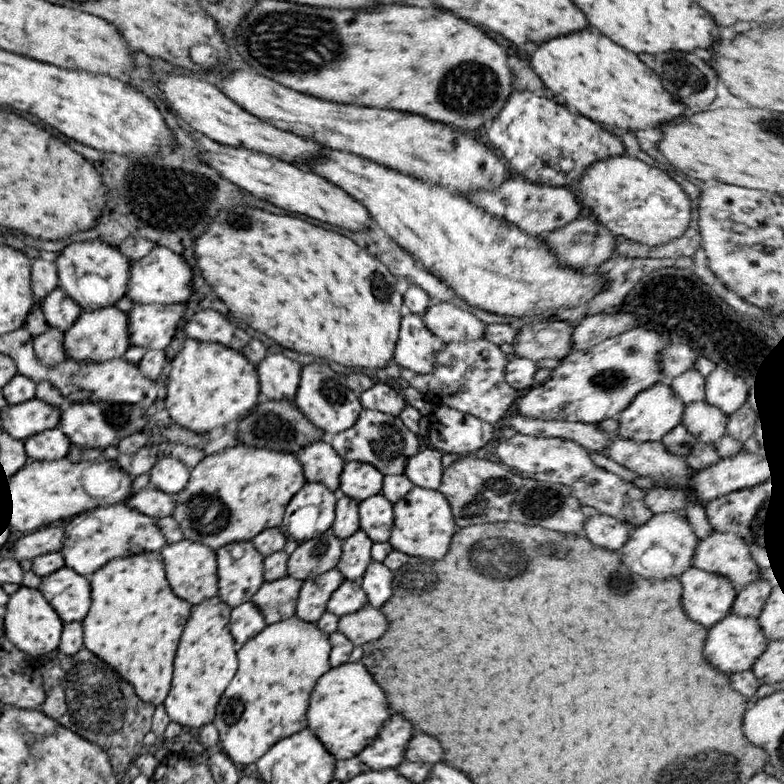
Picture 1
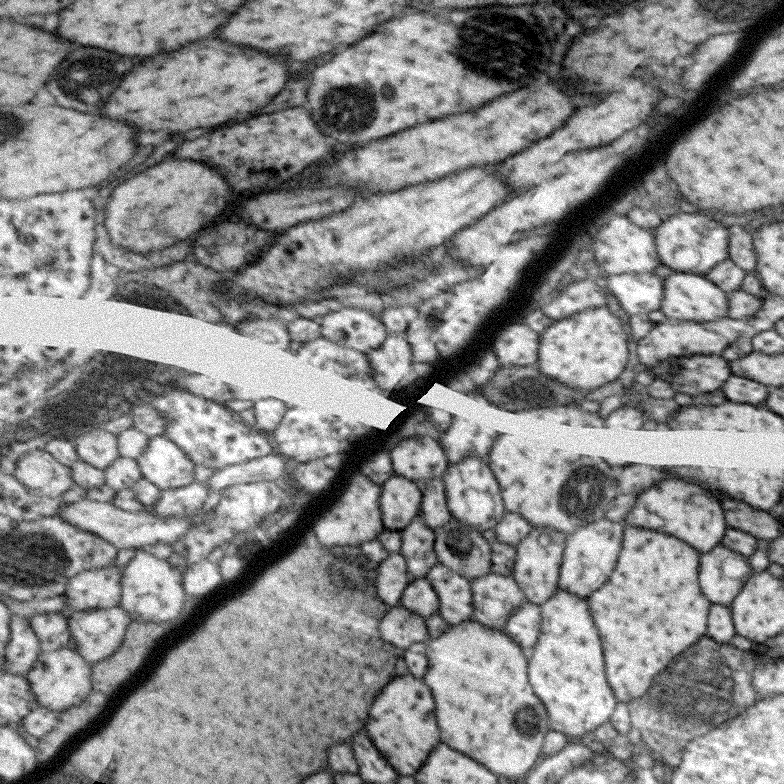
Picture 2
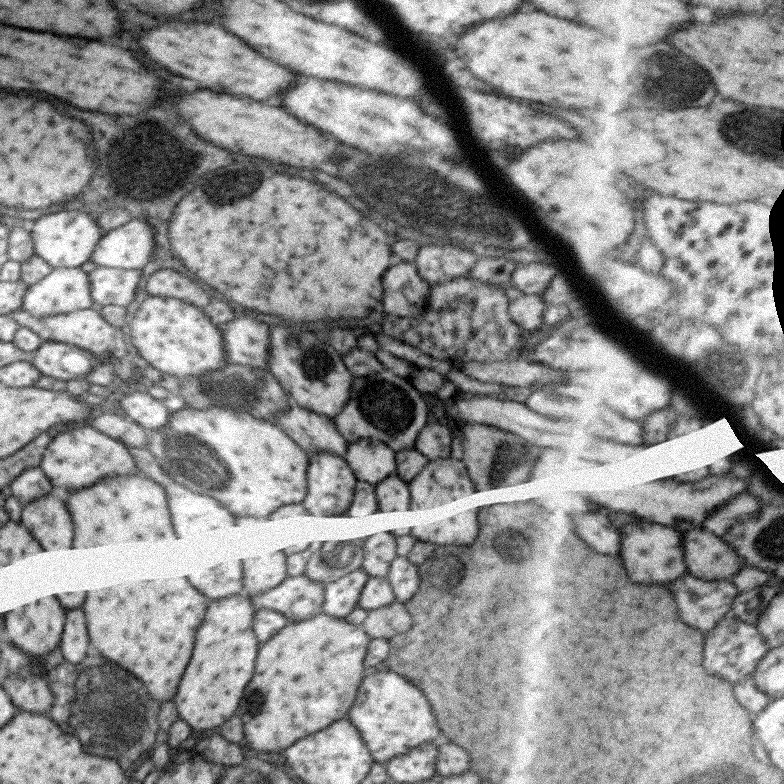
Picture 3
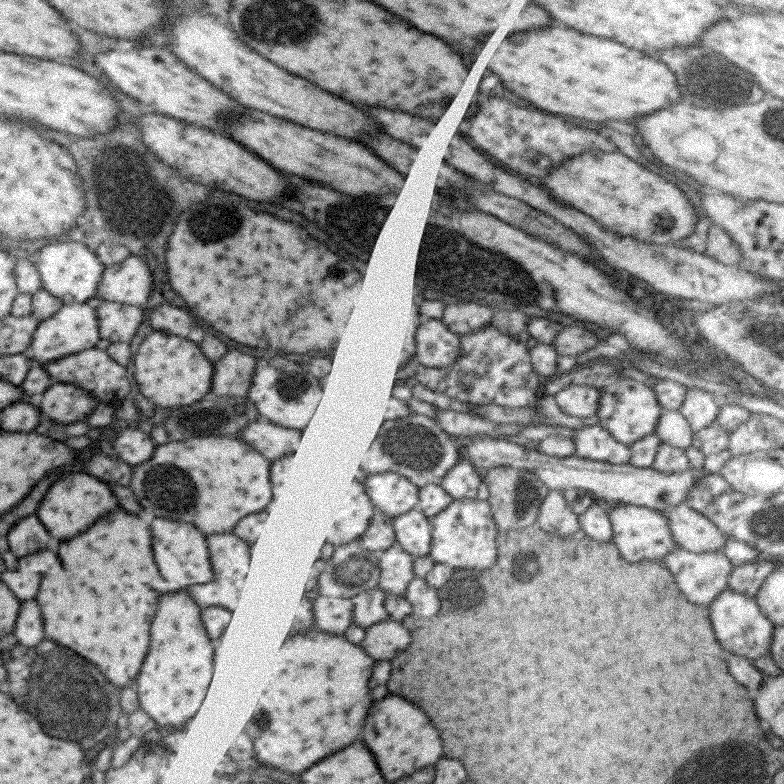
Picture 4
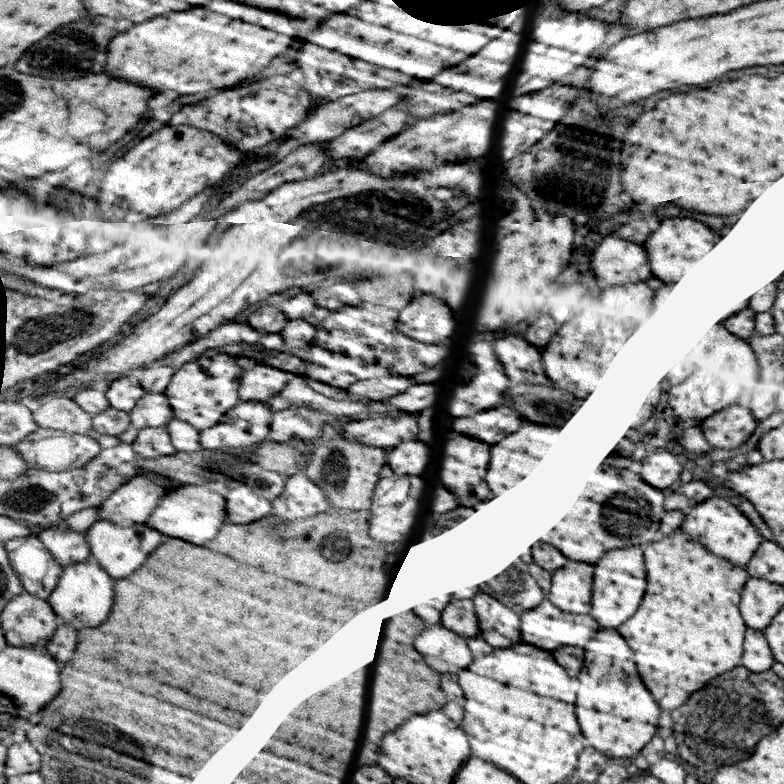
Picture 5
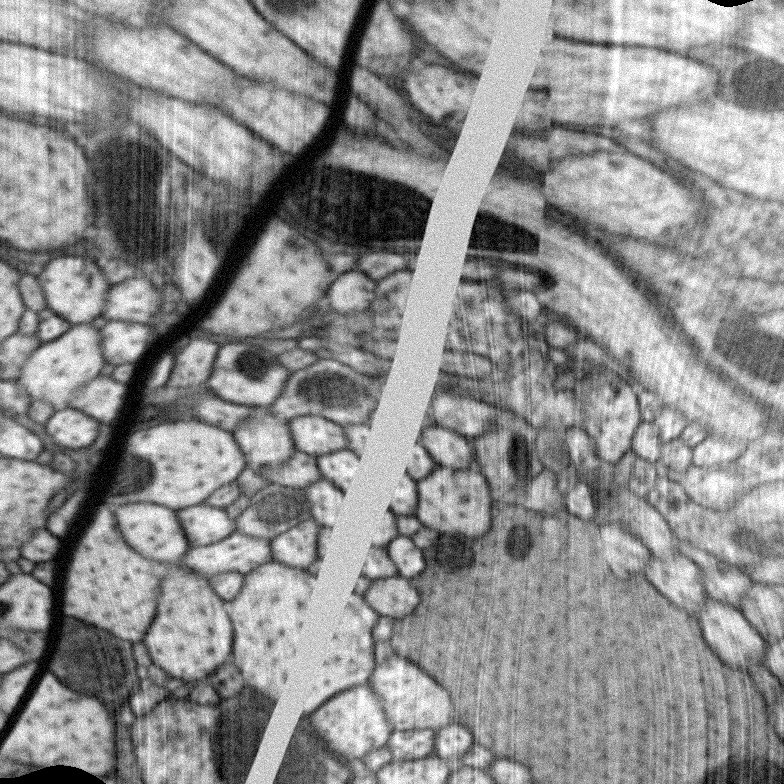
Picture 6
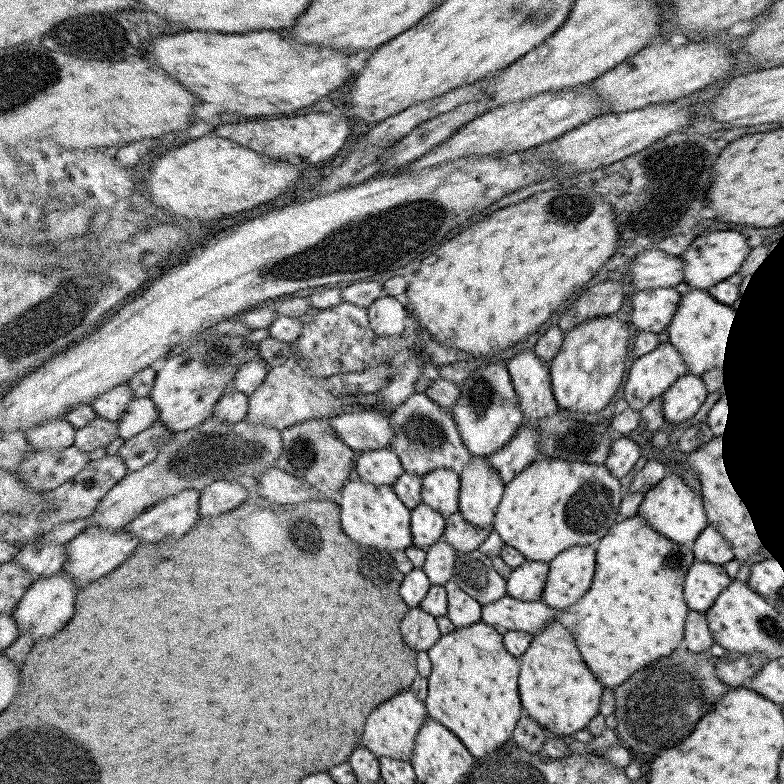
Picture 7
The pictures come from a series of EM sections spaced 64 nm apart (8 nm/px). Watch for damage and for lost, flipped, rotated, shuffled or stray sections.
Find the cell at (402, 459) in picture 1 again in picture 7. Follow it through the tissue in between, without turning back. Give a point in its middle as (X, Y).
(425, 434)

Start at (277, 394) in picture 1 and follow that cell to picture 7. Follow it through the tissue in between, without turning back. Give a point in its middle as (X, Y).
(536, 385)

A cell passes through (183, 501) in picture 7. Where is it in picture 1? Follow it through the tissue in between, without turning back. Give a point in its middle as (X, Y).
(660, 549)

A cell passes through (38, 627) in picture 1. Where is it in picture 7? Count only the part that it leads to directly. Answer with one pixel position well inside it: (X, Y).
(743, 622)

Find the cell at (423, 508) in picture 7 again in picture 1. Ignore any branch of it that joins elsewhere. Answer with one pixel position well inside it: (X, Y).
(374, 516)

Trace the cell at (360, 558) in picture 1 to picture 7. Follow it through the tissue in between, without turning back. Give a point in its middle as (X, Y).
(441, 563)

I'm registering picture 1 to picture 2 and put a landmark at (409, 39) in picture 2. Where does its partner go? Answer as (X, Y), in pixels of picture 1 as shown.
(397, 26)

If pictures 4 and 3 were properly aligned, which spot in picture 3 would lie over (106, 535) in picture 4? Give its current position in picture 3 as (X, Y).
(117, 490)

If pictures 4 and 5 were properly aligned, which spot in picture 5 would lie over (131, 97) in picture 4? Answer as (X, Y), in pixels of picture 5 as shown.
(565, 75)

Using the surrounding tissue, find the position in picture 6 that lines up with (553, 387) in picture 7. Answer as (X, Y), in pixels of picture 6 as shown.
(169, 368)

